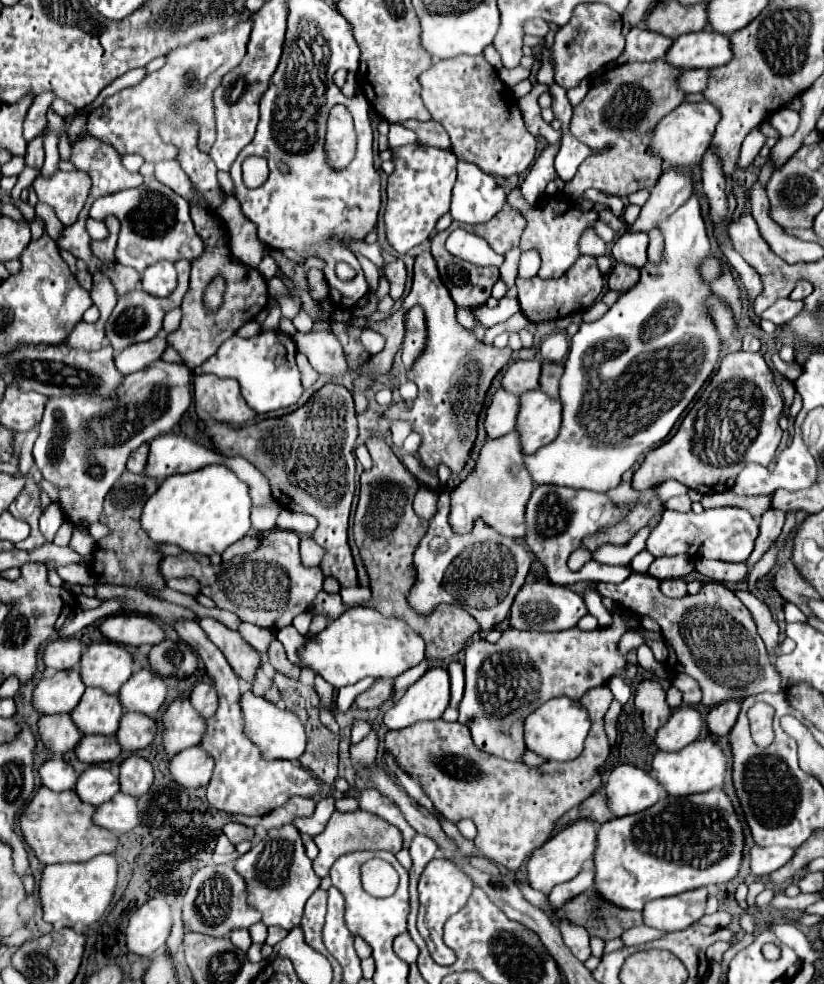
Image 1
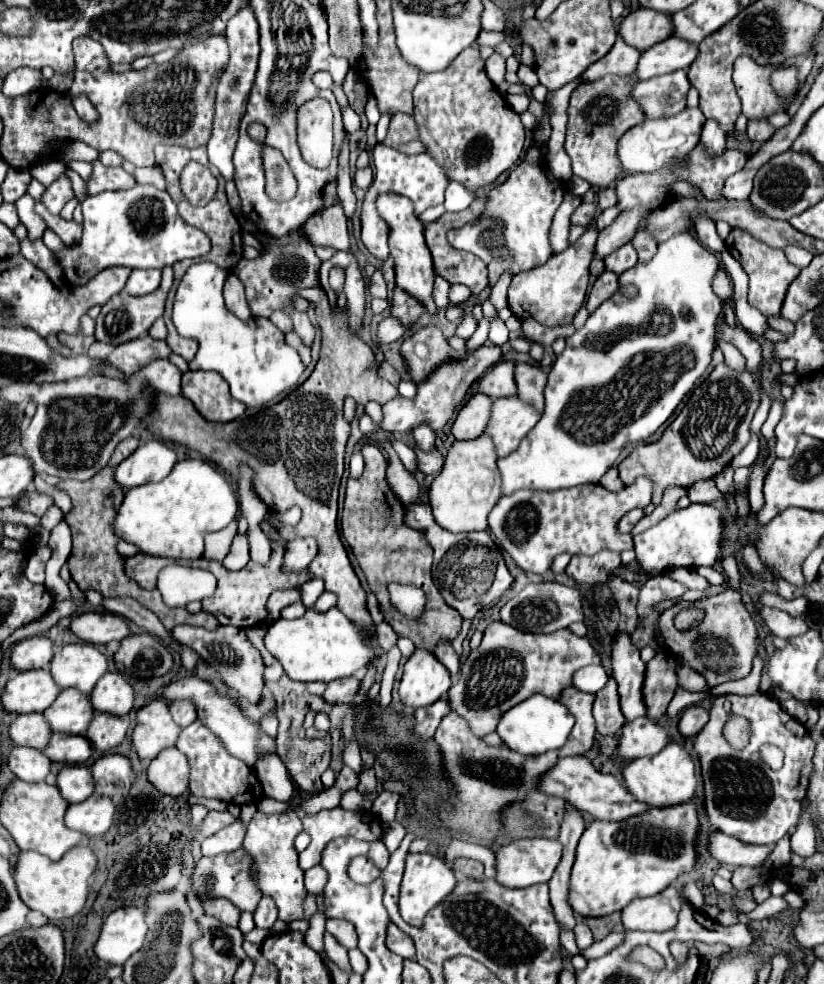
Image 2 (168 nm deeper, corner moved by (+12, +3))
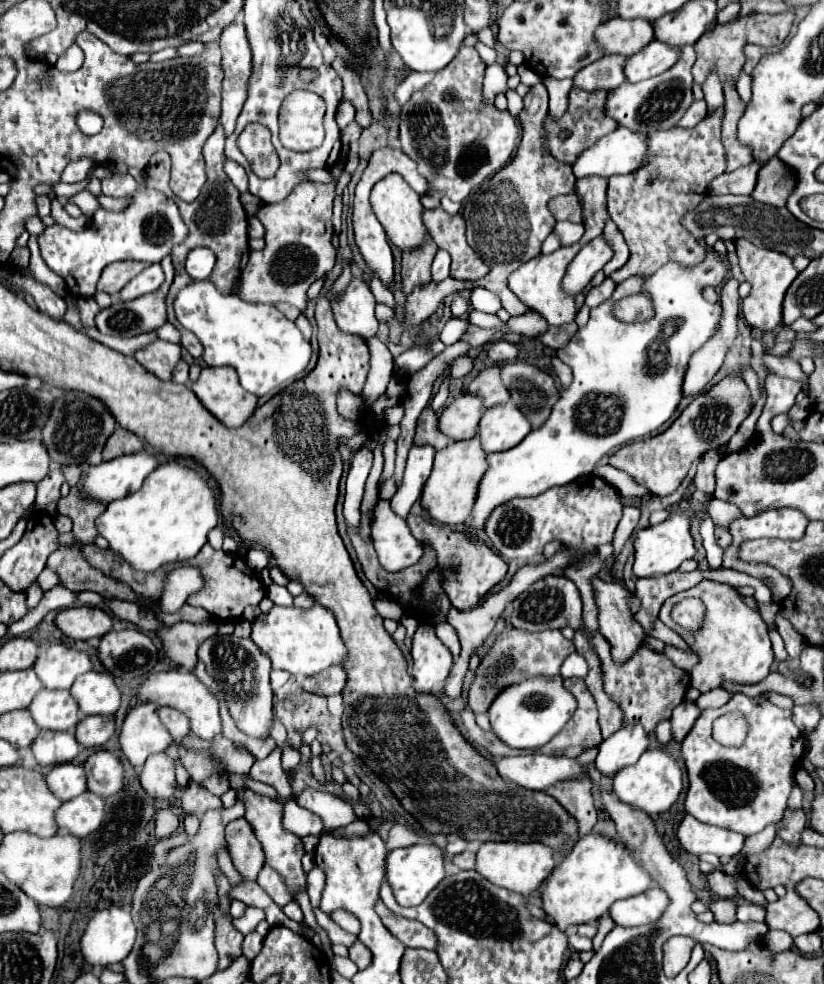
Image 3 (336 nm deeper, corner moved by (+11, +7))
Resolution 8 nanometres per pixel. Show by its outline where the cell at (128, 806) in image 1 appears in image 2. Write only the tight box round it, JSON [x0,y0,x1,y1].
[65,794,115,836]

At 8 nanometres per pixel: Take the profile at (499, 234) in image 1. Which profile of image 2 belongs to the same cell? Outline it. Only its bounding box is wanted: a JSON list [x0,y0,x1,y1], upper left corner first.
[425,188,489,296]

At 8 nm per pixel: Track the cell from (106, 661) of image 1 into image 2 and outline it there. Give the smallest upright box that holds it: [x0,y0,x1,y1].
[51,644,107,694]

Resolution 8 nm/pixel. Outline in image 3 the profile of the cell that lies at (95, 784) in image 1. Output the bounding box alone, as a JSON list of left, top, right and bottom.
[46,764,86,802]

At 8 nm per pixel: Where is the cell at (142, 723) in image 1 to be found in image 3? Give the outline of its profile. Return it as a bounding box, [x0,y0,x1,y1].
[76,716,114,748]

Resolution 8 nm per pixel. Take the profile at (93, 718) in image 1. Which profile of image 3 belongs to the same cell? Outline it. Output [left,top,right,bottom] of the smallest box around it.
[28,690,82,732]

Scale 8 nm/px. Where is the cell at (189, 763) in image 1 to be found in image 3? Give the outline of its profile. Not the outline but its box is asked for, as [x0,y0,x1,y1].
[140,754,178,798]

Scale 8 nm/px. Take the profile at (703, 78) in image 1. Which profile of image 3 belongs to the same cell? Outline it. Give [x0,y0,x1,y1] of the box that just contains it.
[606,46,696,134]

